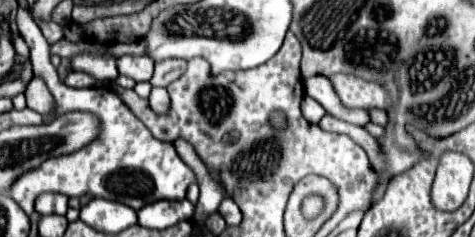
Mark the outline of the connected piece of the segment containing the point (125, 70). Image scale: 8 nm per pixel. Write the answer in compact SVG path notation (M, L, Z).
M122 56L116 60L116 66L122 76L132 78L134 82L148 82L154 72L154 62L146 56Z

